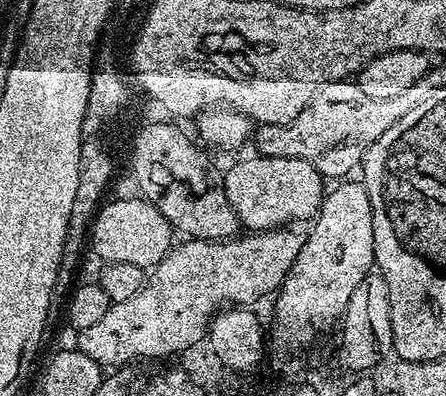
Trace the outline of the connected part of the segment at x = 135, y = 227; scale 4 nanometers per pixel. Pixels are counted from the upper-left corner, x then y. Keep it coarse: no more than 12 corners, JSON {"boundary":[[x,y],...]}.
{"boundary":[[144,198],[102,203],[91,248],[152,269],[175,229]]}

